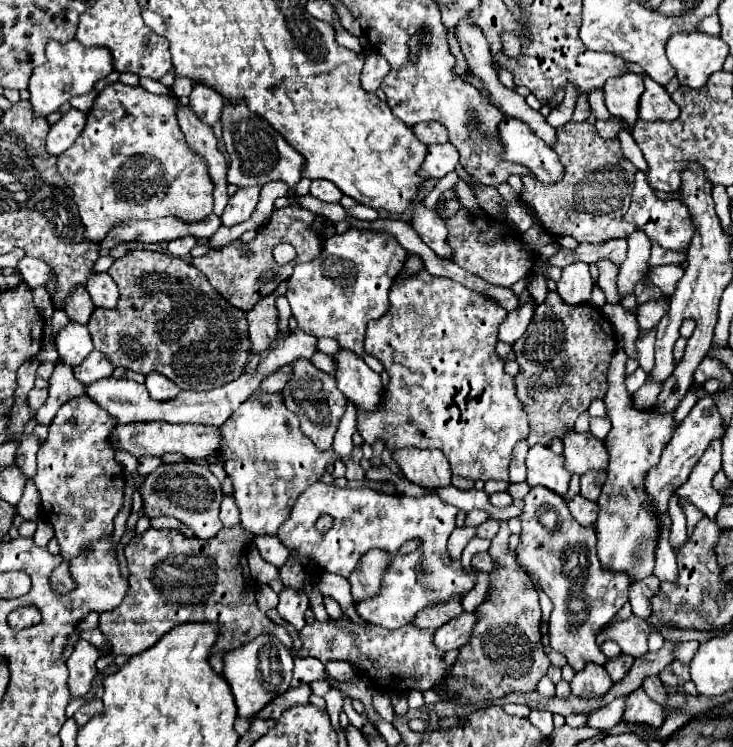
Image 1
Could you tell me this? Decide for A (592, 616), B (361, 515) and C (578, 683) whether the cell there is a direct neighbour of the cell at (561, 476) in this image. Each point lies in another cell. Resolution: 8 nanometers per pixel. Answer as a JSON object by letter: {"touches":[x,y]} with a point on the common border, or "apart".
{"A":{"touches":[548,490]},"B":"apart","C":"apart"}

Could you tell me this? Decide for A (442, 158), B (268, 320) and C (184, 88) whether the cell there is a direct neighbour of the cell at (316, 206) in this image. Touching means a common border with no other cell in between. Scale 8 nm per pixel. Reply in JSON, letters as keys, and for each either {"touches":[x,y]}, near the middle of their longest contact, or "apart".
{"A":"apart","B":"apart","C":"apart"}

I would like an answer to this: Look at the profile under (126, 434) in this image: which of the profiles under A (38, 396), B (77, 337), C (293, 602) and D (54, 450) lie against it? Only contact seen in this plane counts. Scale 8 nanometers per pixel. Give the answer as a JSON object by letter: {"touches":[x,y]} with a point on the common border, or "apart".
{"A":"apart","B":"apart","C":"apart","D":{"touches":[110,435]}}

